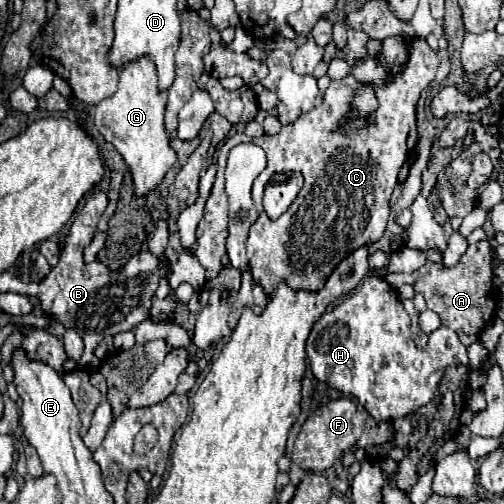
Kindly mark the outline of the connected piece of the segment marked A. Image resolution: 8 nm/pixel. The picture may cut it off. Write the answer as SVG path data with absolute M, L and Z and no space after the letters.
M481 240L469 246L455 268L441 268L437 262L427 262L425 266L421 266L411 274L387 274L385 280L393 288L411 284L415 292L421 292L425 296L427 308L437 312L441 318L441 324L455 330L465 346L473 344L479 338L479 332L493 320L499 304L499 292L493 290L489 240Z

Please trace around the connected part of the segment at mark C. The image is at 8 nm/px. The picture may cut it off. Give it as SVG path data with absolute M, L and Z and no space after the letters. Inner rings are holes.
M423 38L407 40L407 44L409 62L401 74L391 76L389 86L375 86L379 108L373 114L371 126L363 130L355 130L353 124L337 126L341 116L351 110L349 102L359 86L353 76L347 76L333 80L325 90L323 104L303 114L293 124L283 126L279 134L263 134L251 140L265 150L267 168L255 178L253 198L259 218L249 228L247 254L251 272L255 272L255 280L263 284L267 294L275 290L279 280L287 280L295 290L319 290L347 252L383 236L389 218L389 198L398 183L399 171L417 146L415 104L421 92L429 88L439 66L435 50L431 50ZM287 170L303 172L303 190L285 214L277 220L267 220L261 208L263 188L275 172Z

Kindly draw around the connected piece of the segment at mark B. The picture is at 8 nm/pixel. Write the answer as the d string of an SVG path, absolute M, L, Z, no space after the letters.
M95 190L91 198L87 198L83 210L73 220L65 244L61 248L59 262L39 282L37 294L47 316L53 316L67 330L75 330L83 338L85 350L79 360L79 368L85 372L93 370L93 366L99 366L95 348L105 336L133 330L137 324L149 318L151 298L159 286L159 278L165 274L165 270L159 268L157 258L145 250L135 254L133 260L127 262L123 270L119 270L117 274L113 274L113 270L109 270L99 260L89 264L83 260L83 248L87 248L87 244L91 242L91 228L97 228L97 222L105 208L107 208L105 192Z

